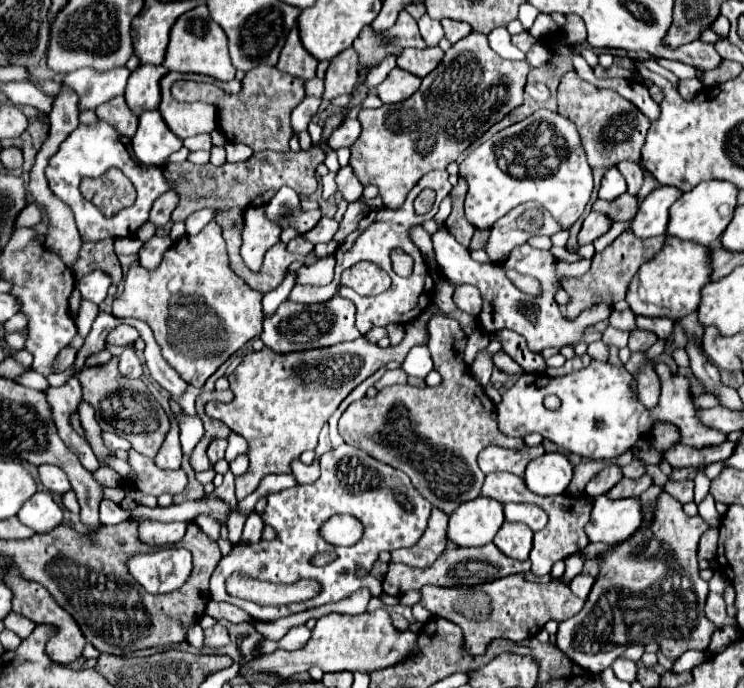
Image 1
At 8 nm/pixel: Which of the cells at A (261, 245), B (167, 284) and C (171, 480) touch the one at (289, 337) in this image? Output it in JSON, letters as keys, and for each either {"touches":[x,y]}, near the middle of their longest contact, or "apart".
{"A":"apart","B":{"touches":[261,326]},"C":"apart"}

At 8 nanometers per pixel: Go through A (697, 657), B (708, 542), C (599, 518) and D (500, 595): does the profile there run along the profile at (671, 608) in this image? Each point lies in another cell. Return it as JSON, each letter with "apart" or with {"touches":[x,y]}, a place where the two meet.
{"A":{"touches":[690,649]},"B":{"touches":[699,542]},"C":{"touches":[632,535]},"D":{"touches":[575,614]}}

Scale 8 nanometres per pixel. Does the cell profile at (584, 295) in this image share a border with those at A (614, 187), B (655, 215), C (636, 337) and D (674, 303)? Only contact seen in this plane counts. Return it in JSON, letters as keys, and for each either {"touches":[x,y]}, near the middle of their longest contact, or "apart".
{"A":"apart","B":{"touches":[646,237]},"C":"apart","D":{"touches":[642,264]}}

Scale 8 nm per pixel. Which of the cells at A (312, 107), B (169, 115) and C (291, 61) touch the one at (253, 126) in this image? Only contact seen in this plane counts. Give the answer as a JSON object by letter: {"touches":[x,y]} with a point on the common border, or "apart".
{"A":{"touches":[291,114]},"B":{"touches":[193,101]},"C":{"touches":[290,74]}}

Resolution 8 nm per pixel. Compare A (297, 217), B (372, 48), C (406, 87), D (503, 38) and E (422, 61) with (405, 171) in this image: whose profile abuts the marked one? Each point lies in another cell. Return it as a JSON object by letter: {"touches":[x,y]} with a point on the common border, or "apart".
{"A":"apart","B":"apart","C":{"touches":[408,97]},"D":{"touches":[499,54]},"E":{"touches":[436,67]}}

